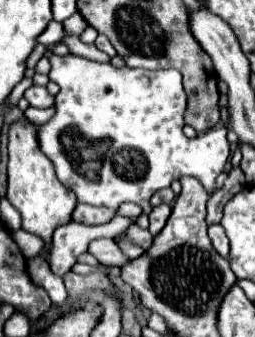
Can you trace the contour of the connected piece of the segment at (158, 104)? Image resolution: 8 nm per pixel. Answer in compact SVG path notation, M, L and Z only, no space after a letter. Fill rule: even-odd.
M77 55L51 57L49 61L49 79L55 81L61 91L57 93L57 113L47 123L37 127L37 141L39 149L53 161L59 181L75 193L79 203L109 207L117 211L121 203L133 201L139 203L145 211L151 211L151 195L163 187L169 187L175 179L181 179L185 175L197 177L209 193L215 191L215 177L223 171L229 157L229 141L225 137L227 129L213 129L195 139L187 139L183 135L187 95L181 85L181 73L177 73L175 69L115 69L111 63L95 63ZM69 137L83 137L89 143L105 141L109 149L101 157L91 153L87 147L69 149Z

